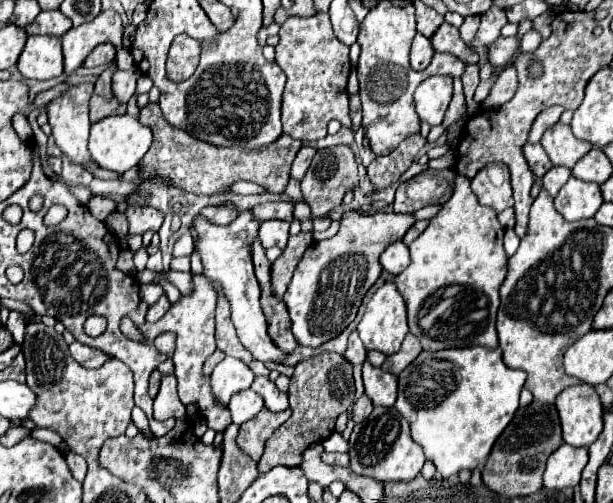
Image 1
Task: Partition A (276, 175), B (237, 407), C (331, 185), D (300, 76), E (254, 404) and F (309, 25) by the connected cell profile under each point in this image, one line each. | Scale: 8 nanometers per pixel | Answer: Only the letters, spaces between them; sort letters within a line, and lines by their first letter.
A
B E
C
D F

